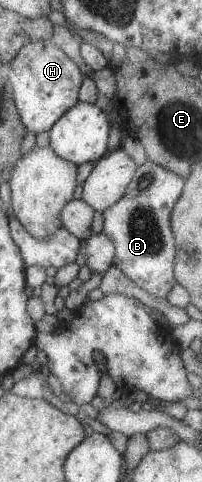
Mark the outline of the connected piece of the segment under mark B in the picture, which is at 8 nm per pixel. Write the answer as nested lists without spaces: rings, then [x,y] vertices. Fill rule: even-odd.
[[[146,160],[136,167],[122,198],[101,212],[102,232],[114,245],[111,264],[138,288],[159,299],[164,299],[176,283],[173,275],[174,237],[169,218],[184,183],[182,177]]]

